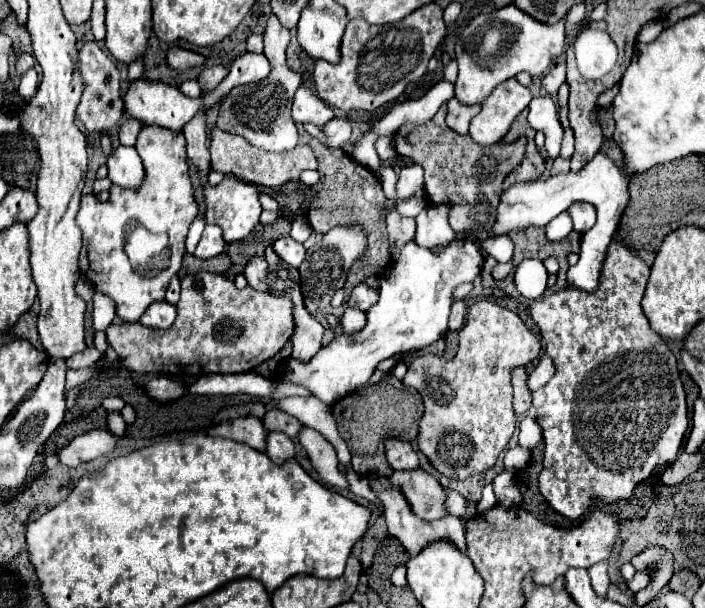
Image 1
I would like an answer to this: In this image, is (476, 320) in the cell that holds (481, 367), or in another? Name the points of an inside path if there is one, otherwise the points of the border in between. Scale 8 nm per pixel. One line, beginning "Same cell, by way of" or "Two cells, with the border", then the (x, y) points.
Same cell, by way of (487, 343)

